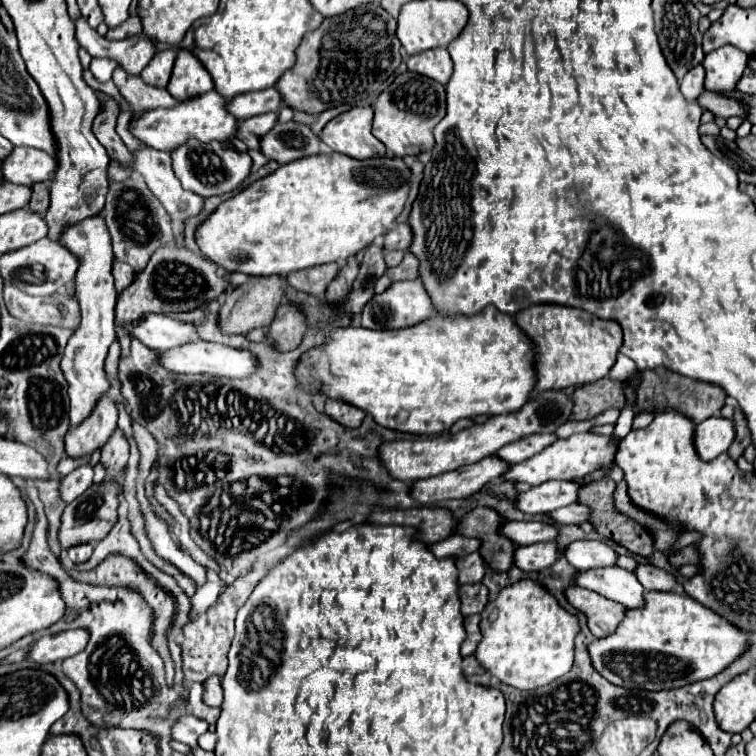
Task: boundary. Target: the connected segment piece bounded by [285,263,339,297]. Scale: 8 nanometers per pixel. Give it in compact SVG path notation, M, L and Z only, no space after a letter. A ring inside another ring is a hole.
M337 263L317 265L313 269L303 269L301 273L289 273L285 277L285 281L289 287L293 287L297 291L303 291L303 293L309 293L315 297L323 297L329 281L333 281L333 277L337 275L337 269L339 269Z

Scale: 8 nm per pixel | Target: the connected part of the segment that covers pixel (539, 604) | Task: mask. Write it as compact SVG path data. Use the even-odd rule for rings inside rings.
M531 579L517 581L499 591L481 613L481 643L475 651L481 667L501 683L521 691L531 691L553 683L571 671L573 639L579 633L579 621L567 613L553 595Z

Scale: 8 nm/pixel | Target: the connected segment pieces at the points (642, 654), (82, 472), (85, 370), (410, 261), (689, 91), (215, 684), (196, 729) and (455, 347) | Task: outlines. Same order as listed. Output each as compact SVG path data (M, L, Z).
M649 591L645 593L645 605L637 609L627 609L623 621L617 625L615 633L605 639L595 639L587 645L591 663L601 677L609 683L625 687L625 689L645 689L645 691L663 691L689 685L693 681L703 681L705 677L713 677L721 673L737 655L747 649L747 635L741 629L733 629L733 625L725 623L725 619L717 617L711 609L699 605L685 593L661 593Z
M81 465L73 473L69 473L67 477L61 479L59 495L65 503L71 503L79 495L83 495L91 485L93 485L93 467L91 465Z
M101 215L89 217L69 227L61 237L61 245L65 245L79 259L79 269L75 275L75 297L79 301L81 315L83 315L81 325L71 335L61 359L61 371L69 383L69 399L71 399L69 429L73 429L91 415L97 401L111 387L105 375L105 357L107 357L109 345L115 341L113 311L115 311L117 291L113 287L113 275L111 275L111 263L113 263L111 237L109 237L109 231L105 229L105 221Z
M405 253L405 259L397 267L387 269L383 273L383 277L375 285L375 293L383 293L393 281L409 281L409 279L417 279L417 259L411 253Z
M697 65L697 67L689 69L689 73L681 79L681 93L687 101L695 101L701 95L701 91L705 91L703 79L705 79L703 65Z
M209 677L209 681L205 681L203 685L205 685L203 703L211 707L220 707L223 702L223 689L219 677Z
M187 713L187 715L179 717L179 719L173 723L173 727L171 727L171 737L173 737L175 741L181 741L181 743L189 745L189 747L193 749L193 747L197 747L199 735L203 735L203 733L207 731L207 727L209 727L207 721L195 717L193 713Z
M489 305L473 317L433 315L413 327L391 331L371 331L363 327L333 329L321 345L301 355L299 365L295 367L295 377L299 389L307 393L319 391L325 397L335 397L353 407L359 407L381 427L413 435L435 435L449 429L463 417L475 417L483 413L517 413L527 403L527 397L535 385L531 353L533 347L513 317L503 315L493 305Z

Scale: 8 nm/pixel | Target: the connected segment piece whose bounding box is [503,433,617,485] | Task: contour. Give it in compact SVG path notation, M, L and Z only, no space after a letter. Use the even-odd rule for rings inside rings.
M579 433L579 435L571 435L567 439L557 439L547 449L529 457L527 461L511 465L503 473L503 479L513 481L513 483L527 483L527 485L541 485L551 479L561 479L561 481L583 479L585 475L597 471L601 465L613 461L617 445L611 445L609 441L611 441L611 437L603 437L603 435L595 435L595 433Z

